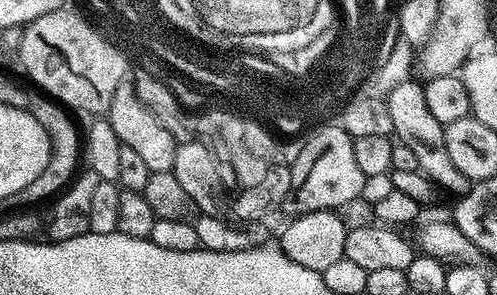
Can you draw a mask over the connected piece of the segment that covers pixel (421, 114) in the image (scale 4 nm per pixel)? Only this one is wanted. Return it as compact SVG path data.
M414 80L409 81L399 82L384 96L388 115L392 118L393 135L397 143L408 146L408 150L416 154L419 172L424 173L433 184L438 185L443 193L455 192L455 197L461 198L470 191L472 182L467 176L460 174L452 158L448 158L445 127L440 122L436 122L436 118L432 118L431 112L428 111L428 104L424 102L422 93L422 84Z

